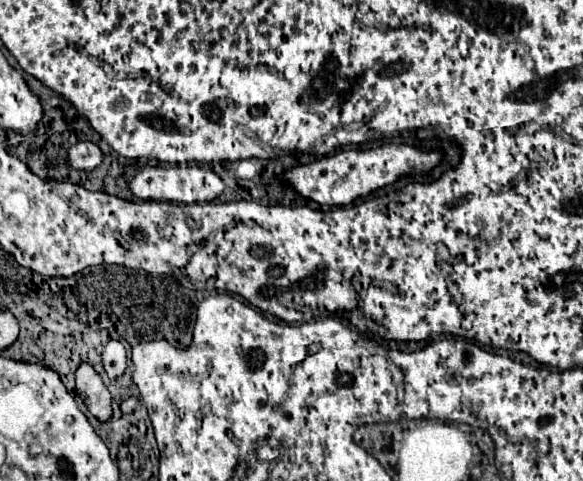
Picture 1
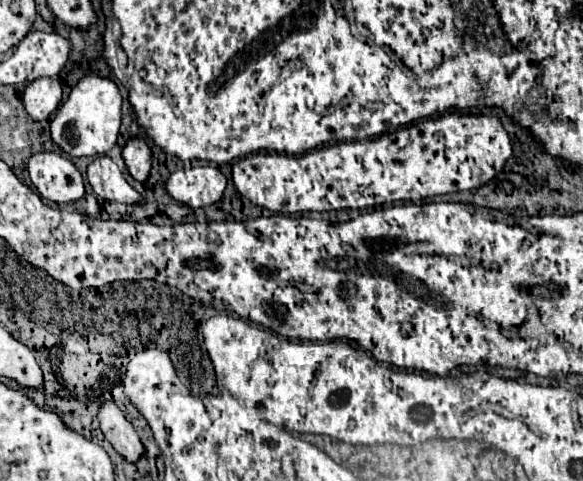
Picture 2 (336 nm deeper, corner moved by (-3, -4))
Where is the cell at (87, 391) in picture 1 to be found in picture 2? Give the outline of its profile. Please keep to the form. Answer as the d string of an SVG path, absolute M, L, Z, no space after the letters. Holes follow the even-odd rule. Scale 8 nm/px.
M105 401L99 407L99 423L105 439L113 445L117 453L121 453L127 461L135 463L139 455L143 453L143 445L139 441L139 435L135 433L133 425L125 419L125 415L117 409L113 401Z

